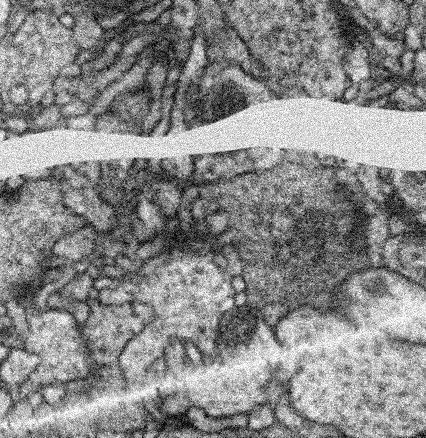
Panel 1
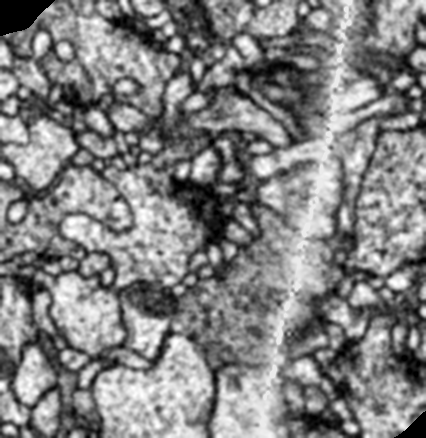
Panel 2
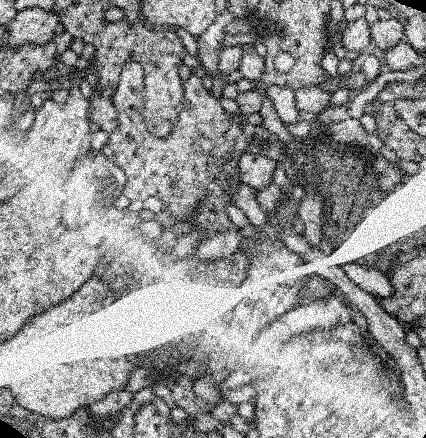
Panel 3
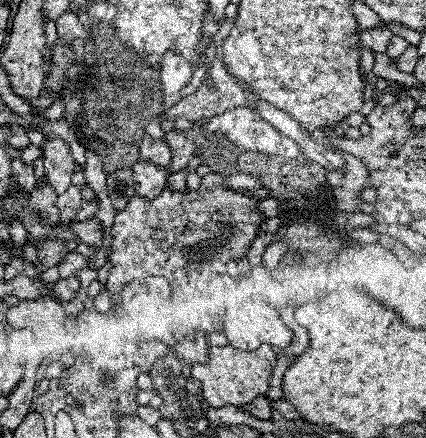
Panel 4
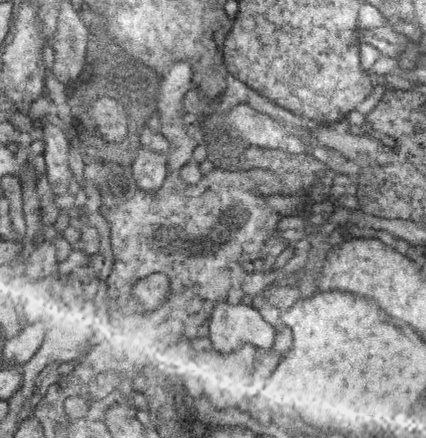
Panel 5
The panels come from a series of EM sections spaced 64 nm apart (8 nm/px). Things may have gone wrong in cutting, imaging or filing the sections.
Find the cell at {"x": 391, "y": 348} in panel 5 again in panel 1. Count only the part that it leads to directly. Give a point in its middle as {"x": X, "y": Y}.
{"x": 381, "y": 391}

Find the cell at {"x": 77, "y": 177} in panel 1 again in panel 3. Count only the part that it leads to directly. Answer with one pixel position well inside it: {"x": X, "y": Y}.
{"x": 340, "y": 96}

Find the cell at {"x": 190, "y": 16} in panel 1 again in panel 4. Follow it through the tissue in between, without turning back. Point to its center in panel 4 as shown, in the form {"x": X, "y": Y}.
{"x": 176, "y": 72}

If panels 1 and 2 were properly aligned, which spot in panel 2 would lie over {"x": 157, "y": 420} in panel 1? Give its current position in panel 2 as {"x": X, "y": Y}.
{"x": 20, "y": 268}

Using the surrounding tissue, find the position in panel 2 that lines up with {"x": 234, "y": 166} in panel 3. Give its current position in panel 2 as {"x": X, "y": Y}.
{"x": 198, "y": 180}

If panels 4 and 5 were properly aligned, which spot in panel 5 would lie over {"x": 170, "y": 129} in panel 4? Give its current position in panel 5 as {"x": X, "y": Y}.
{"x": 172, "y": 125}

